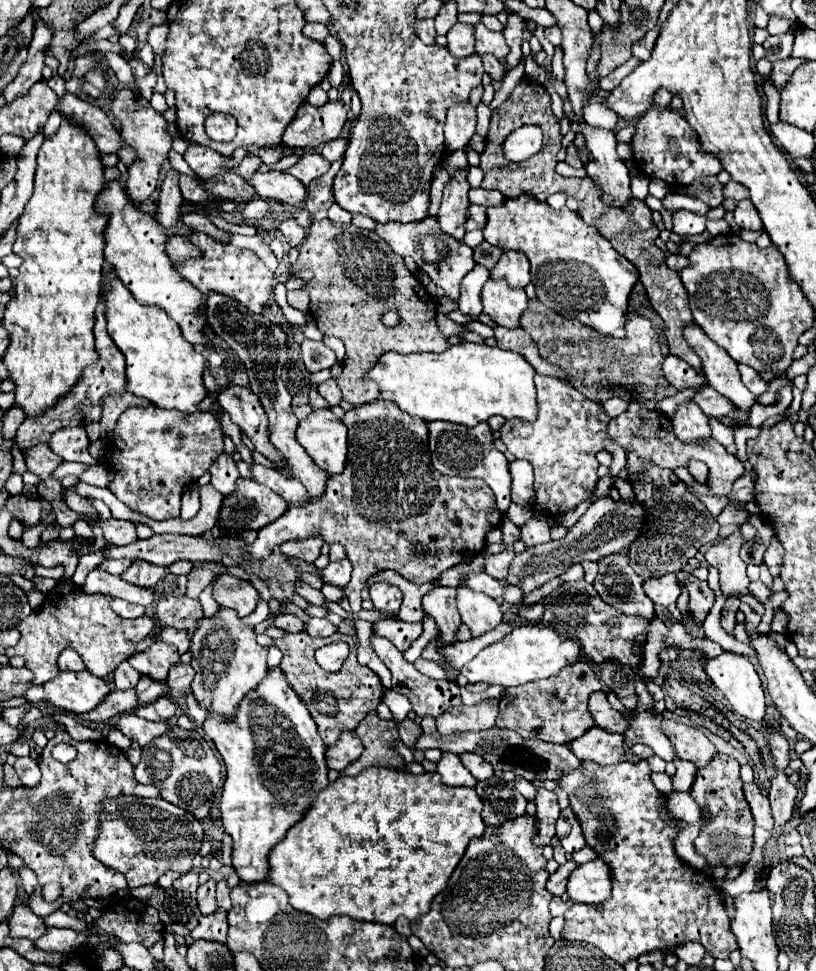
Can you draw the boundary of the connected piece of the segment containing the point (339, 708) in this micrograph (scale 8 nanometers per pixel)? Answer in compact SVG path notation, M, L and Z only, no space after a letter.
M286 632L282 638L274 640L274 646L280 648L284 654L280 670L284 672L290 688L296 690L300 700L306 704L326 746L334 746L340 732L354 730L368 712L376 710L376 706L384 696L384 686L380 684L380 678L370 668L358 664L354 650L352 650L352 658L348 658L348 664L342 666L340 672L328 674L324 668L316 664L314 652L320 646L330 644L334 640L340 640L340 636L334 634L330 638L312 638L308 632L294 632L294 634Z

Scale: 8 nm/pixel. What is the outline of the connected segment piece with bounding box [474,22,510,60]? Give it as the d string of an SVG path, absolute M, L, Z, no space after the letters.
M476 24L476 54L494 54L498 60L506 58L506 54L510 52L502 32L490 32L484 24Z

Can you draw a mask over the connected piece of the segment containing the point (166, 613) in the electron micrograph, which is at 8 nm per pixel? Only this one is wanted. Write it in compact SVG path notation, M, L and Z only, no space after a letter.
M164 596L156 604L156 620L162 628L176 628L176 630L196 630L198 620L202 618L202 606L198 600L192 600L188 596Z

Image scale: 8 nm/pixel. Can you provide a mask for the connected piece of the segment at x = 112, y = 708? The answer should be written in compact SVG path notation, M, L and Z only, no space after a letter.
M112 690L104 698L104 702L100 702L94 710L90 710L86 714L80 714L78 718L86 720L86 722L104 722L104 720L110 720L120 714L130 714L136 710L136 706L138 706L138 702L136 702L134 690Z

